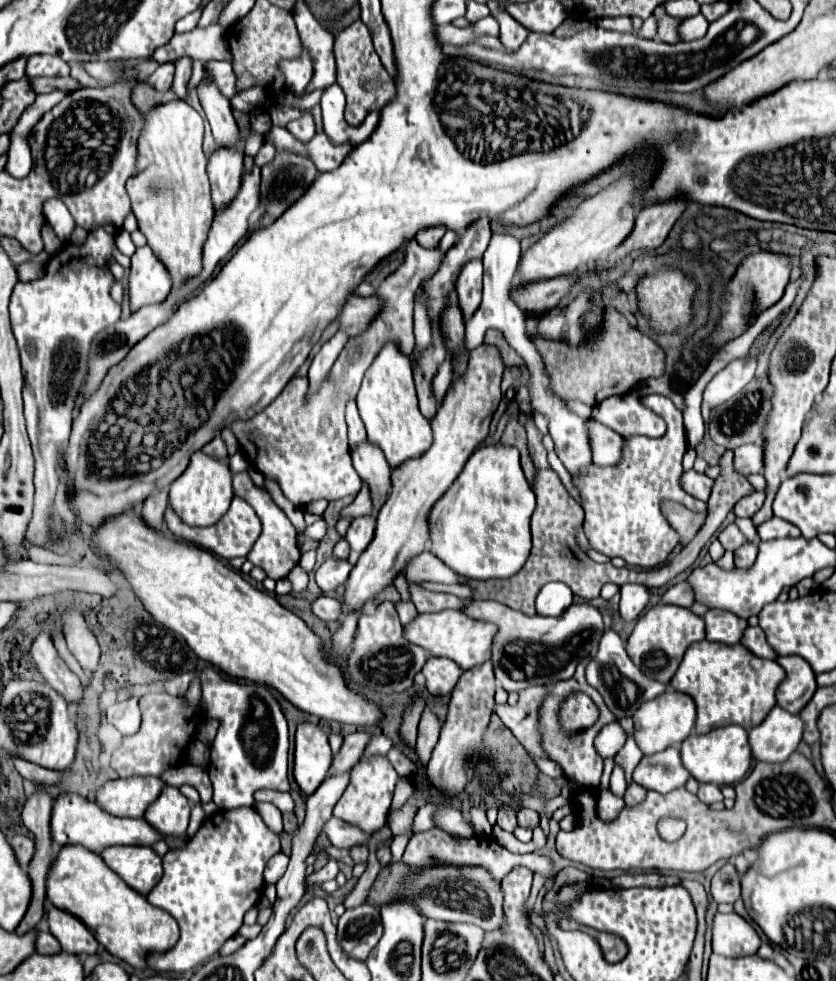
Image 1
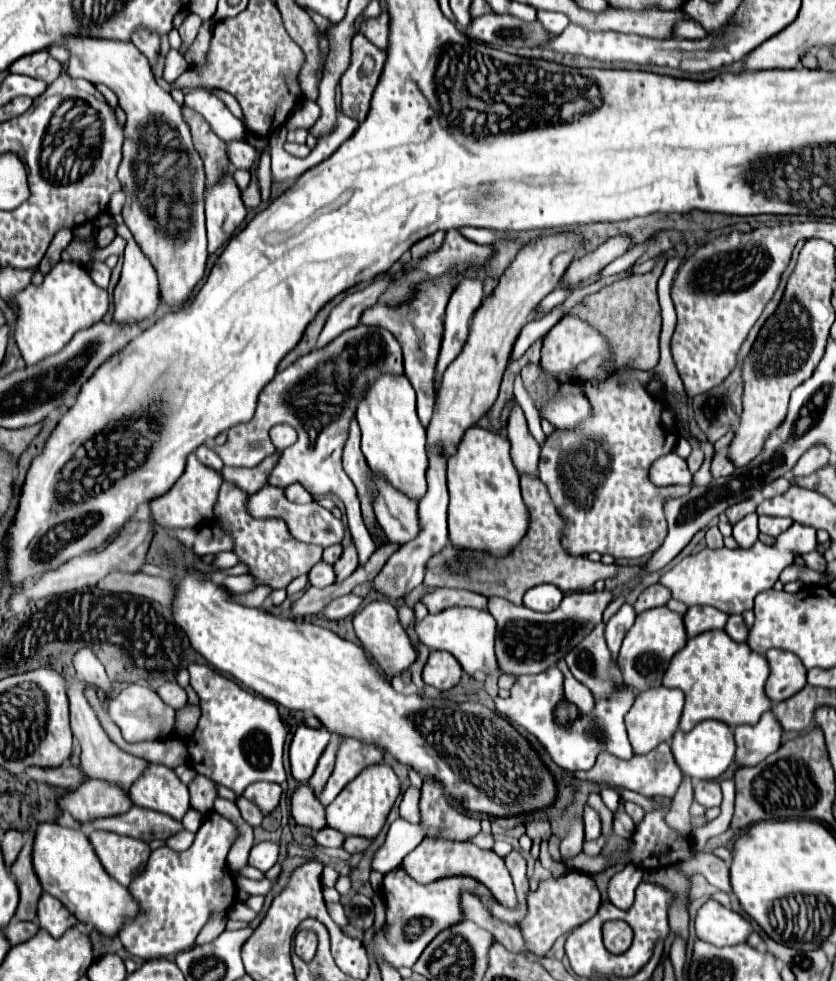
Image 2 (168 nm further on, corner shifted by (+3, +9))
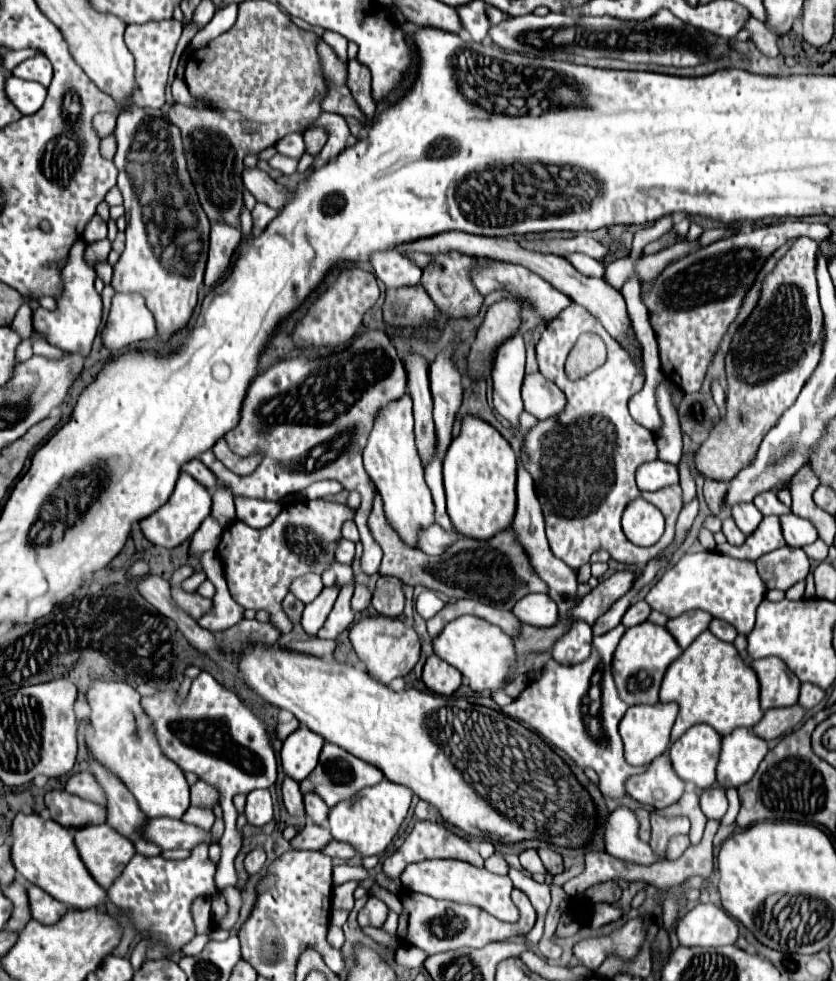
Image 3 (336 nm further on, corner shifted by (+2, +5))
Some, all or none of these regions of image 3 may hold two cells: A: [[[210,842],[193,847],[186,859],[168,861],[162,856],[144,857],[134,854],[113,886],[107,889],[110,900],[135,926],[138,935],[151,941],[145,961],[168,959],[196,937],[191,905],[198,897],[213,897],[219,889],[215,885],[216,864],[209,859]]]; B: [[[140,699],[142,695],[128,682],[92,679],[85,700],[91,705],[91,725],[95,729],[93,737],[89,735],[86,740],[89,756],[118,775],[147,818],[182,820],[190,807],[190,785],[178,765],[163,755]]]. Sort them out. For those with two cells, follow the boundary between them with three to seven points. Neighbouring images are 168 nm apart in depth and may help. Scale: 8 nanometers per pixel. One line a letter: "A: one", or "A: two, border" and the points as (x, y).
A: one
B: one

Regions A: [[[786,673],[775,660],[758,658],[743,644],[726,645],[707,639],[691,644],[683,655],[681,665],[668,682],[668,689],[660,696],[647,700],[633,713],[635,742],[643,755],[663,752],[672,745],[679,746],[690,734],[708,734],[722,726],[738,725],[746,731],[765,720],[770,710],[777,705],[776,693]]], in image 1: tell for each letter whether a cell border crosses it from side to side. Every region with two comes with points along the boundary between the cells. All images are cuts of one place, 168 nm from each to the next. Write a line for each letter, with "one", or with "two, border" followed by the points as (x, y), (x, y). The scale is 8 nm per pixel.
A: two, border (669, 688), (687, 693), (694, 701), (696, 705), (694, 732)

